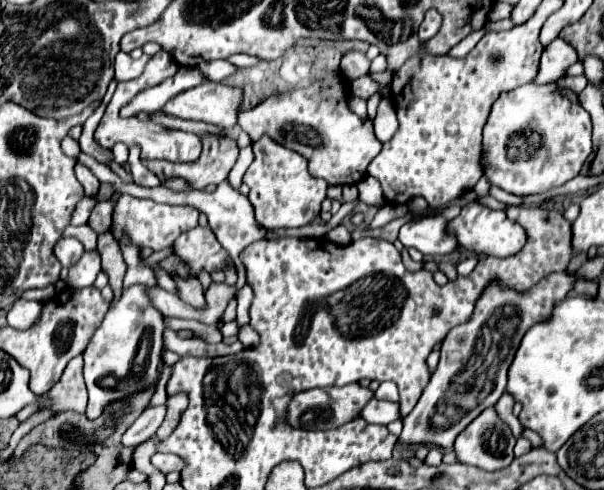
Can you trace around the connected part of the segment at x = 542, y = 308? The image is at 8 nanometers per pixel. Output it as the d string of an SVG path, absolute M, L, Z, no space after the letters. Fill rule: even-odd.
M553 273L543 277L537 285L525 293L505 289L501 281L493 281L485 293L477 299L473 317L465 325L453 327L443 345L437 369L431 375L429 385L423 389L415 409L403 419L403 443L431 443L443 449L451 449L455 437L485 409L493 407L503 395L507 385L507 369L513 355L525 335L525 331L549 317L555 303L563 301L573 289L575 281L583 279L573 273Z

